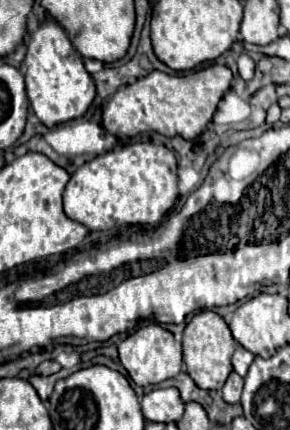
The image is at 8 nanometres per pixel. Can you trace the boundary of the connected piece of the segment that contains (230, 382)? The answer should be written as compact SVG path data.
M231 372L223 386L223 400L227 404L239 404L241 392L243 392L243 378L237 376L237 372Z

